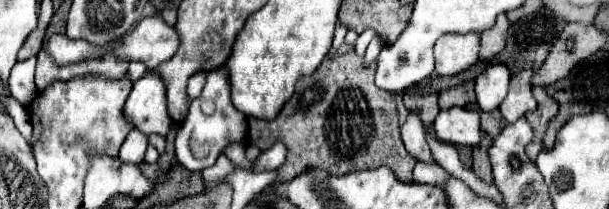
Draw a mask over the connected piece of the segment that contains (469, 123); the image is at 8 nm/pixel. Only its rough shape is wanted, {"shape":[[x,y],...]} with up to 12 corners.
{"shape":[[462,107],[438,113],[440,141],[478,145],[480,115]]}

